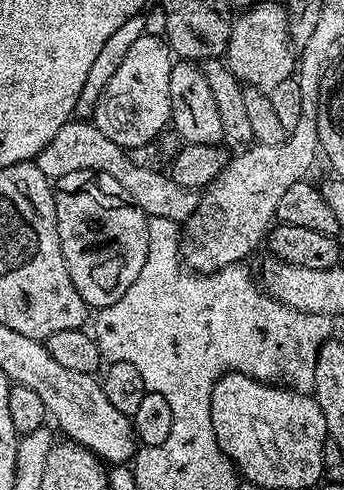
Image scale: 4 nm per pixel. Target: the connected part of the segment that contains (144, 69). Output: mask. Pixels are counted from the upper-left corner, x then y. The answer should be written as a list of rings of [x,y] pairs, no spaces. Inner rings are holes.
[[[145,33],[142,38],[135,40],[135,44],[131,44],[131,52],[127,52],[123,64],[119,64],[115,76],[107,80],[107,88],[103,96],[99,96],[99,104],[91,119],[93,125],[99,128],[99,132],[107,136],[107,140],[115,140],[115,144],[119,144],[127,151],[158,141],[171,122],[171,92],[168,86],[171,84],[171,68],[174,61],[175,55],[164,37],[156,38]]]

